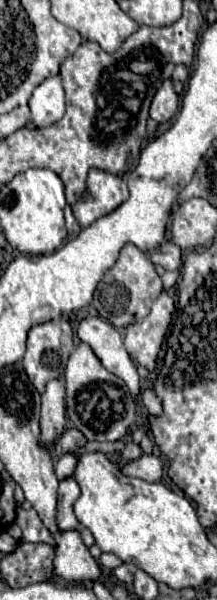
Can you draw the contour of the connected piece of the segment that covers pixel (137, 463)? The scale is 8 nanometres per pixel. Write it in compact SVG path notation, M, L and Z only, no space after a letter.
M141 455L139 459L121 465L121 473L127 477L139 477L143 481L159 481L163 465L161 459L155 455Z

